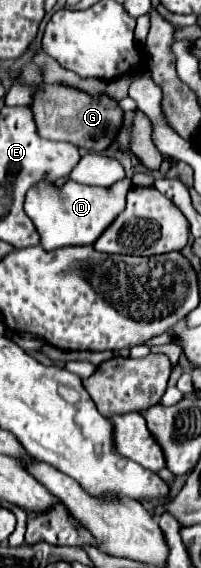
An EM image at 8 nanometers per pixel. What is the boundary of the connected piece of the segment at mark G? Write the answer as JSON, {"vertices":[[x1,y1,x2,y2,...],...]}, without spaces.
{"vertices":[[28,62,20,74,18,80,24,84,34,82,36,92,32,96,30,110,34,114,34,122,38,128,38,134,46,140,54,142,68,142,76,148,92,154,104,154,106,148,114,142,120,126,124,110,116,100,112,100,108,94,88,94,78,88,66,86,66,84,46,84,42,78,42,66,36,62]]}

